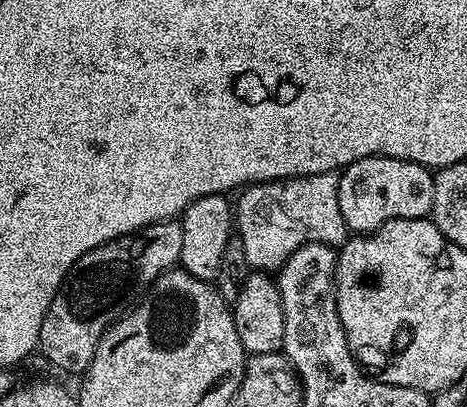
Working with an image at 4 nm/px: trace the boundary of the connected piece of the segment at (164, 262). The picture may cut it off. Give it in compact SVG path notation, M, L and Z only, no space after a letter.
M172 219L158 224L149 224L131 236L121 236L117 240L107 242L103 246L83 254L83 258L79 258L77 265L69 271L67 278L59 286L59 290L43 318L43 326L39 330L37 339L39 352L42 352L57 368L62 368L65 372L83 374L88 370L91 358L95 358L95 350L110 324L126 315L134 301L152 285L154 280L160 278L170 268L178 267L182 250L183 230L180 223L176 219Z

